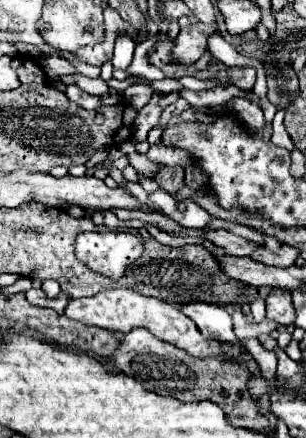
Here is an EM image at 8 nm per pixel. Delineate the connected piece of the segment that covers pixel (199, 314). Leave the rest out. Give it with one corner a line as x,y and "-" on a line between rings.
186,303
186,307
180,307
180,311
198,325
204,337
216,337
220,341
240,345
232,331
232,319
224,307
214,303

